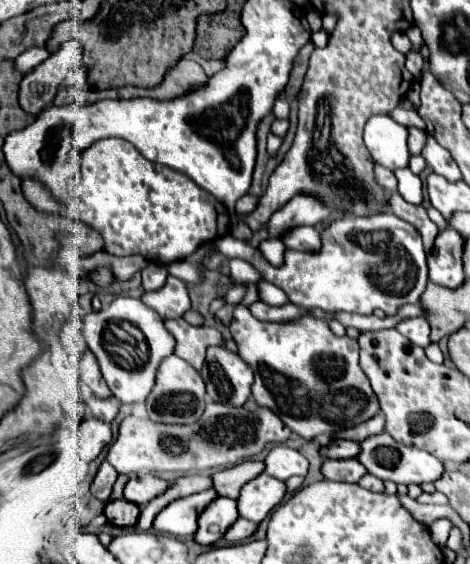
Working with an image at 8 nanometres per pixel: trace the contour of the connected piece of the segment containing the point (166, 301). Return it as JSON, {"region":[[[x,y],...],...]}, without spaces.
{"region":[[[169,276],[163,288],[155,292],[145,292],[141,300],[143,304],[147,304],[147,308],[155,310],[163,320],[181,318],[183,312],[191,308],[187,286],[175,276]]]}

